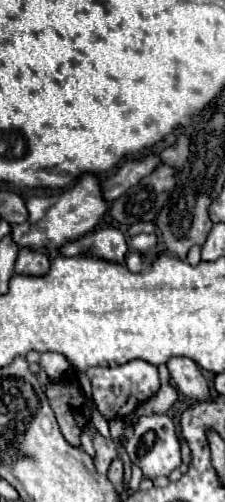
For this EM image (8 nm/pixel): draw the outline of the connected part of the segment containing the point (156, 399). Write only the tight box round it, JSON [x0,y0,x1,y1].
[136,365,178,417]

